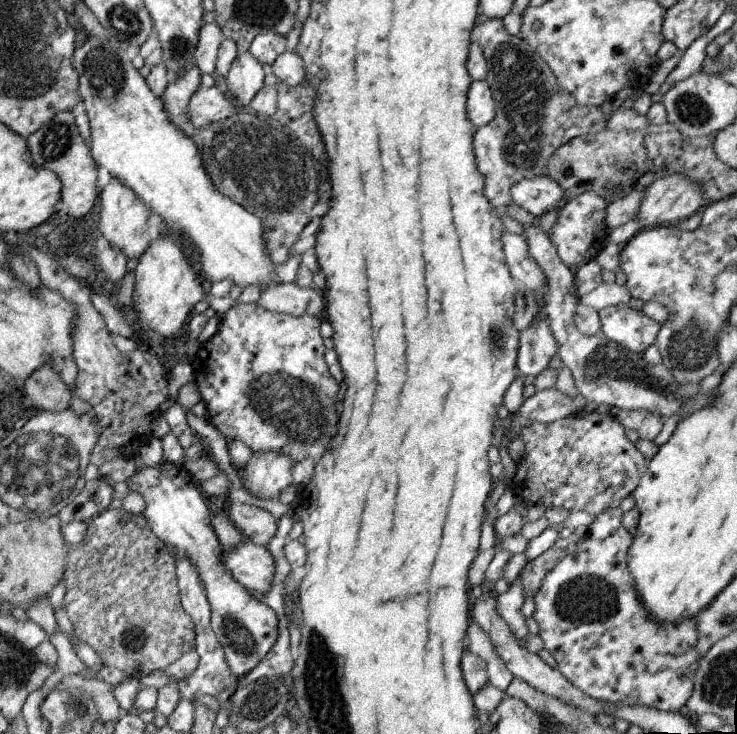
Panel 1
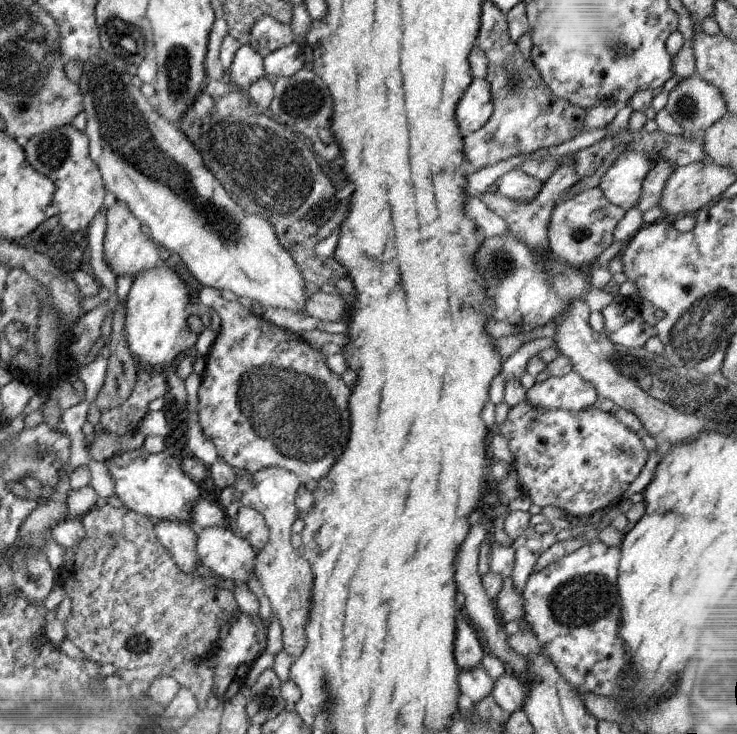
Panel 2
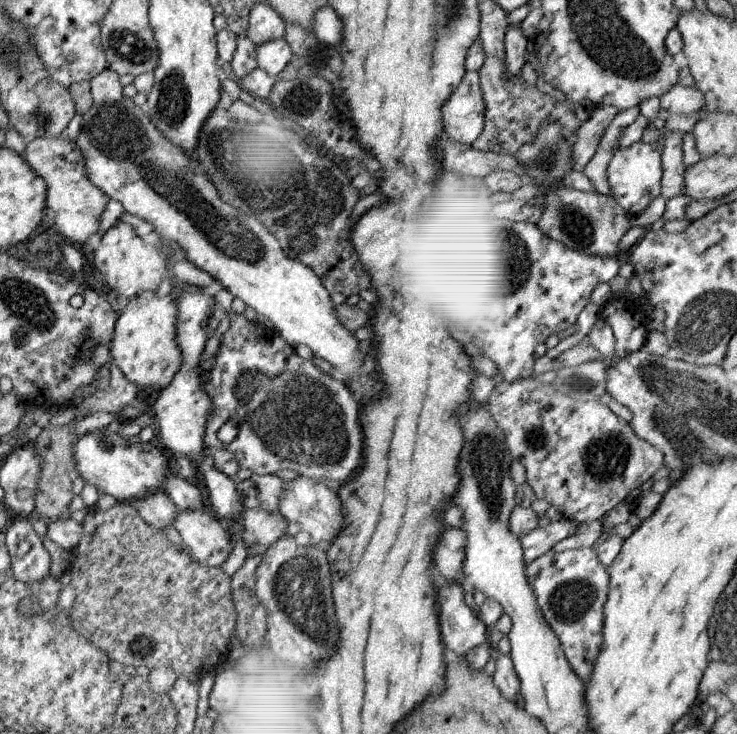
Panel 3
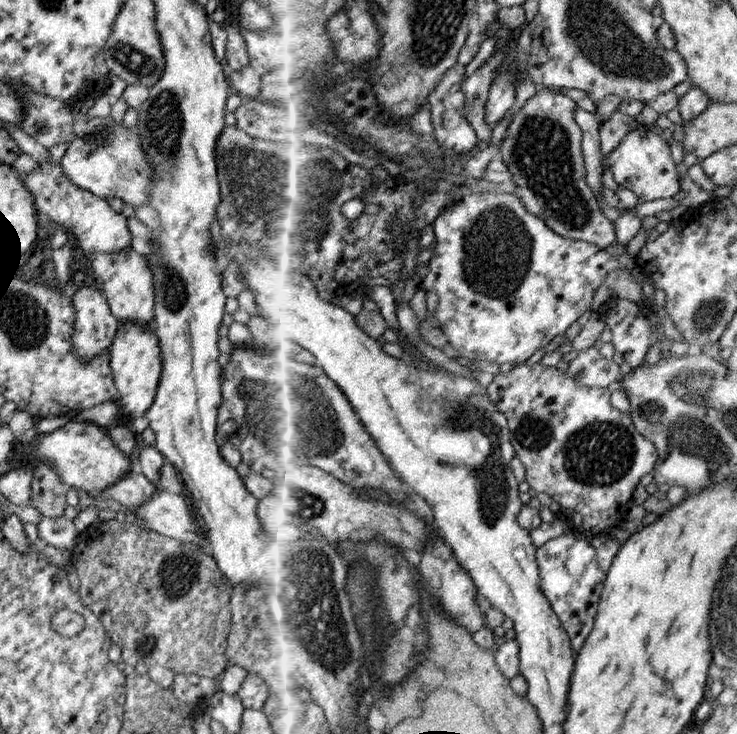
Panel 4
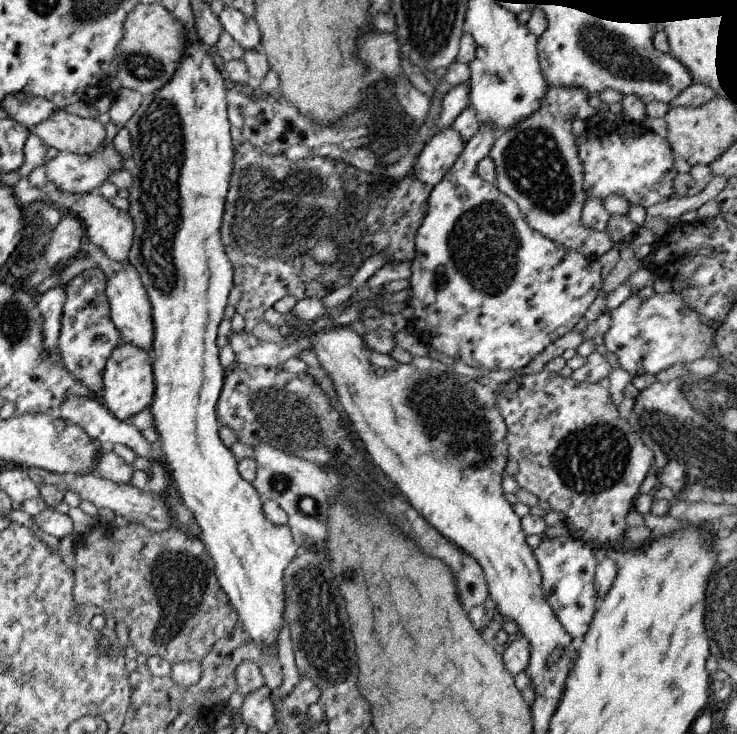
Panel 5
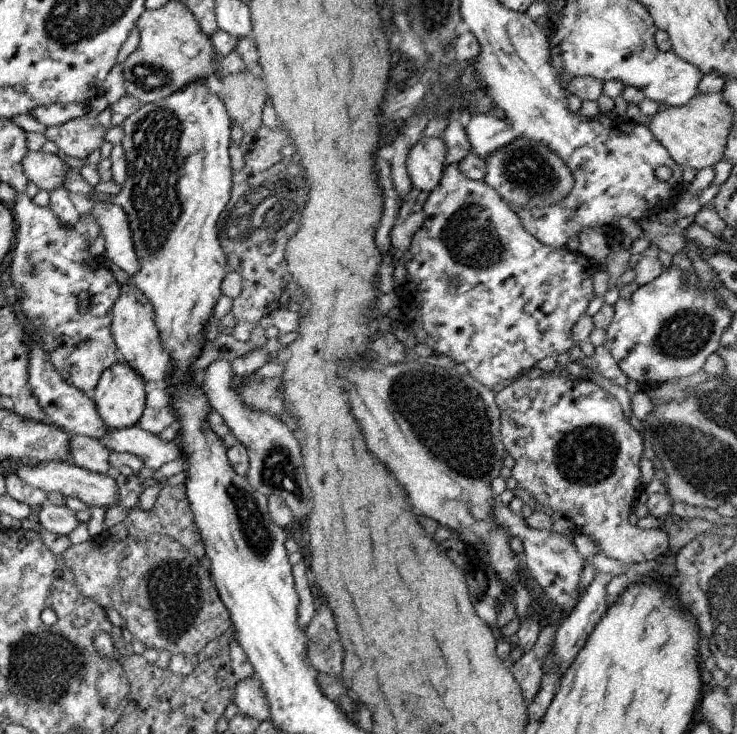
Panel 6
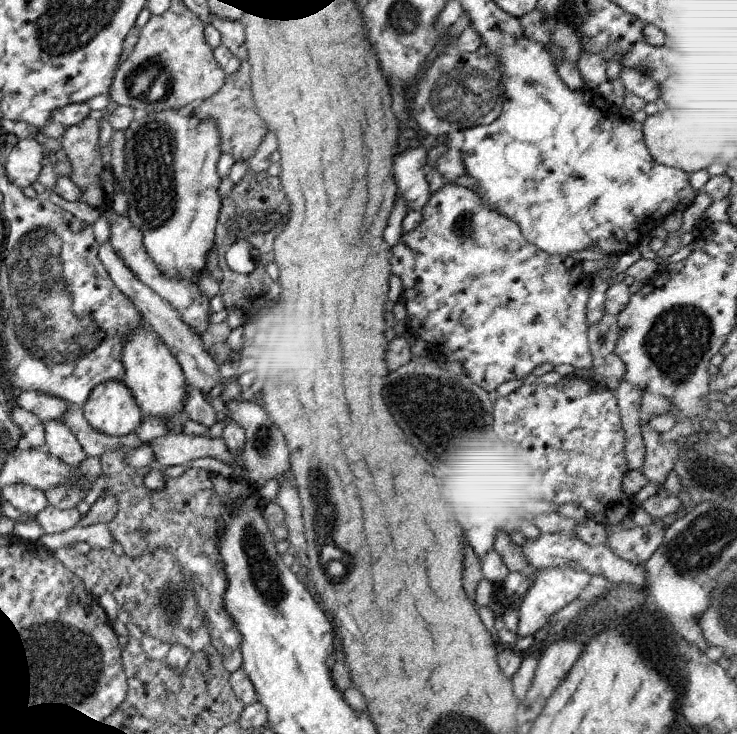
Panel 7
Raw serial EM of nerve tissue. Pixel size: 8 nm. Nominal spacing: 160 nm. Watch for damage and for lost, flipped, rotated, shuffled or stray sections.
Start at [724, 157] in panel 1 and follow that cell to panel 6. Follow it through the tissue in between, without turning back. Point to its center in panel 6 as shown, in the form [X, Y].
[695, 135]

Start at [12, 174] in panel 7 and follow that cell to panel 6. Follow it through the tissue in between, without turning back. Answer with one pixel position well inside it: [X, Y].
[46, 171]

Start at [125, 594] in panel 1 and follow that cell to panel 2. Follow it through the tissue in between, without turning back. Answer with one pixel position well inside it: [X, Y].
[131, 607]

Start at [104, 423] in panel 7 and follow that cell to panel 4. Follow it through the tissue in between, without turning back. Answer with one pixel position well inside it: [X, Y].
[134, 359]

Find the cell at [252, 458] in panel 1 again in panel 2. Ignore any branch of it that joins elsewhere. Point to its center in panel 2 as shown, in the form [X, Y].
[286, 579]

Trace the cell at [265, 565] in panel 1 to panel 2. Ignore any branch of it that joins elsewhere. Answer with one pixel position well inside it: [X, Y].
[227, 556]

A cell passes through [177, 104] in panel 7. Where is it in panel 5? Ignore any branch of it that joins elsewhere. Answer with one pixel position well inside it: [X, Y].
[151, 44]

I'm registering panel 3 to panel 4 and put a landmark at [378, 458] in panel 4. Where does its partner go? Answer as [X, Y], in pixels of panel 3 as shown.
[378, 463]

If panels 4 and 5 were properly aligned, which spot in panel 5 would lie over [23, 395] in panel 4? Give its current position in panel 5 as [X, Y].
[23, 390]

